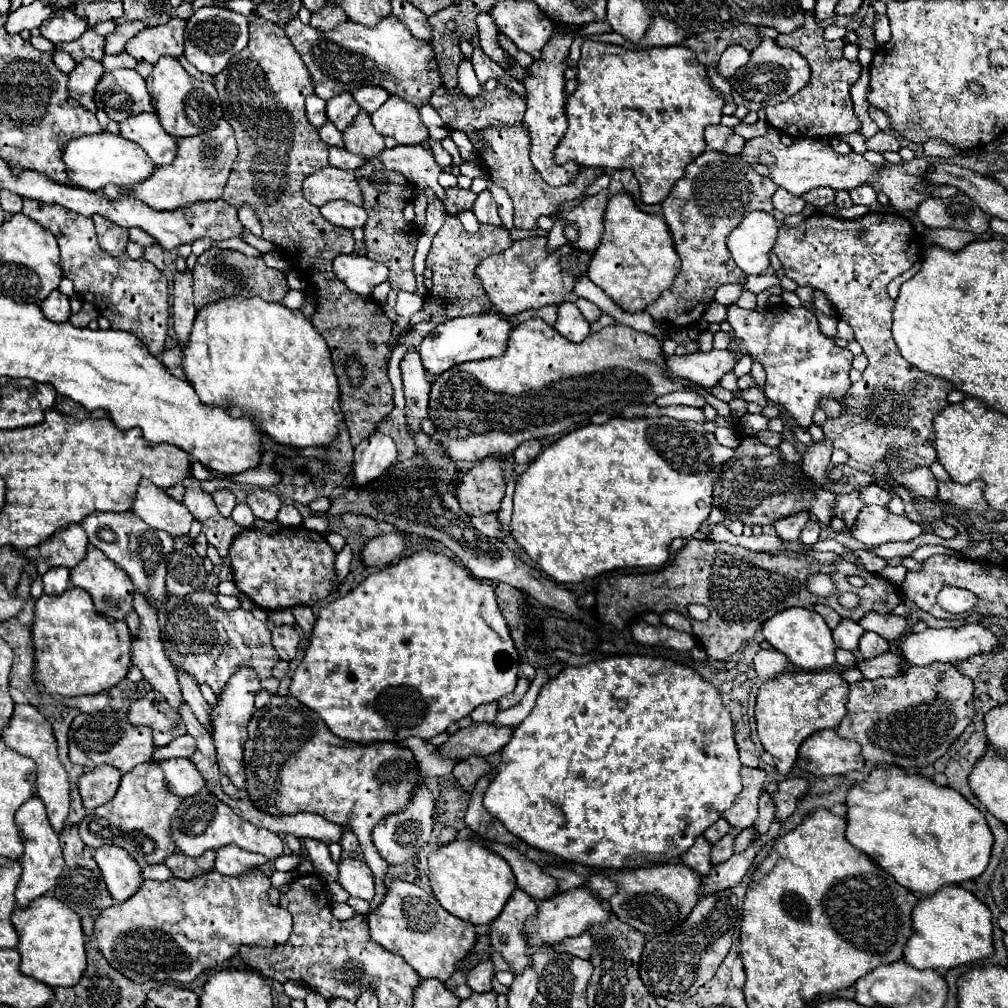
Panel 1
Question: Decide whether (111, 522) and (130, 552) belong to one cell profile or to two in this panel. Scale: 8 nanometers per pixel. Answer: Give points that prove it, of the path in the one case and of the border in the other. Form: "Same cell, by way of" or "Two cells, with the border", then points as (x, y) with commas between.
Same cell, by way of (121, 535), (126, 552)

